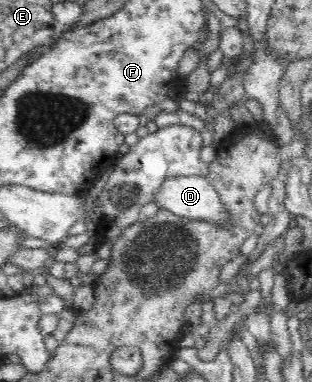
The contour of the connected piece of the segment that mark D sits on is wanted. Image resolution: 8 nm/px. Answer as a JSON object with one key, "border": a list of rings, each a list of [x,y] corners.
{"border":[[[175,174],[155,192],[157,207],[178,217],[223,221],[220,195],[205,176]]]}

